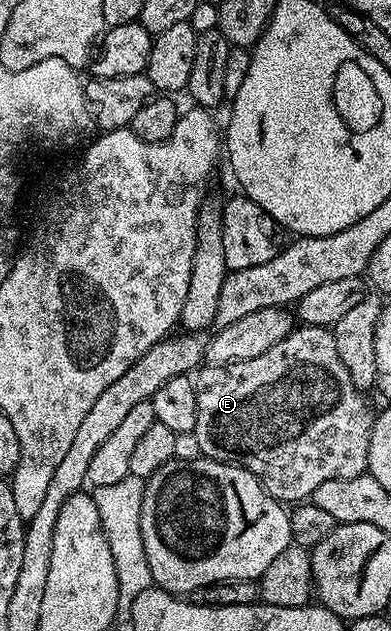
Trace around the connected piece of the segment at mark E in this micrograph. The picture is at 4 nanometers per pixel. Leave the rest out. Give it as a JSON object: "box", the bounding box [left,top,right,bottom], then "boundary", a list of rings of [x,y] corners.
{"box":[192,326,375,502],"boundary":[[[297,326],[283,342],[275,342],[275,346],[271,346],[267,354],[259,354],[259,358],[225,366],[205,364],[196,373],[197,417],[192,432],[199,438],[202,457],[240,464],[255,474],[261,485],[279,501],[305,502],[312,497],[315,486],[331,478],[366,475],[375,408],[365,404],[365,396],[339,358],[332,331]]]}

